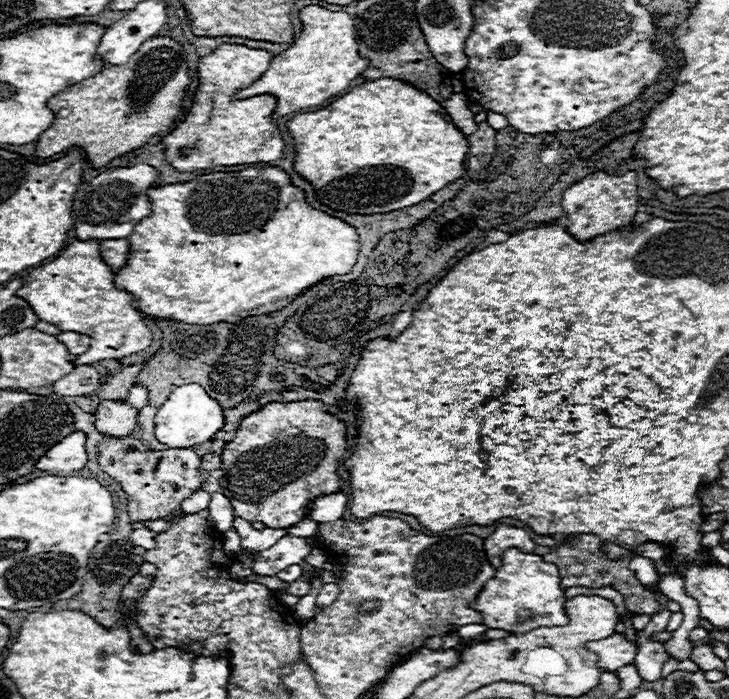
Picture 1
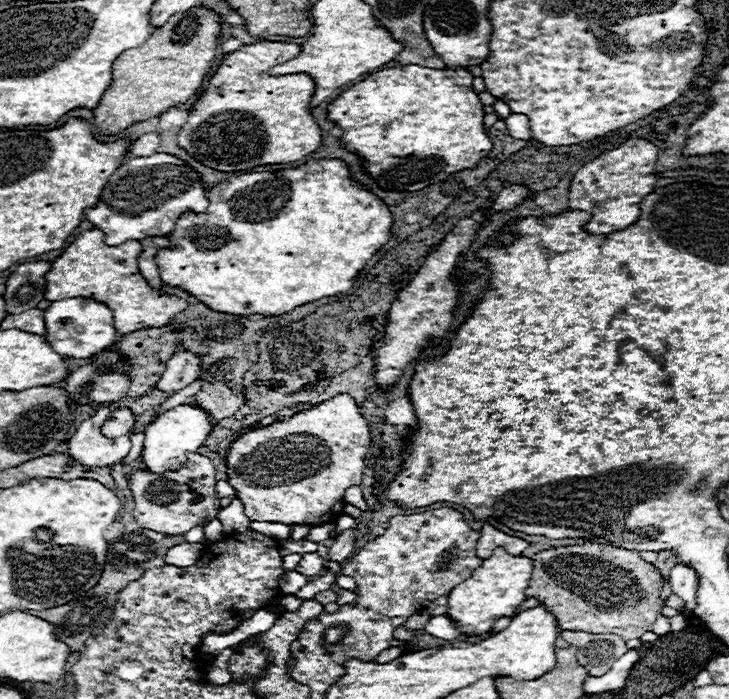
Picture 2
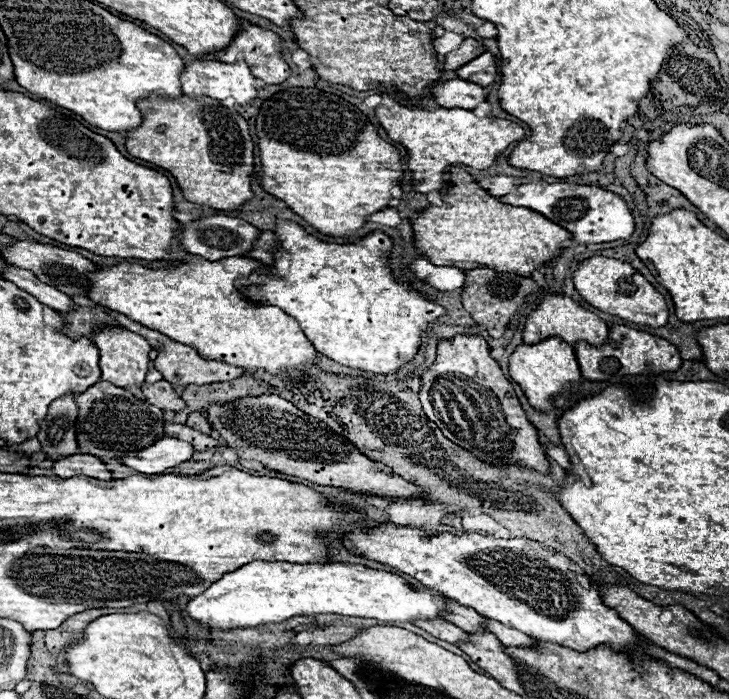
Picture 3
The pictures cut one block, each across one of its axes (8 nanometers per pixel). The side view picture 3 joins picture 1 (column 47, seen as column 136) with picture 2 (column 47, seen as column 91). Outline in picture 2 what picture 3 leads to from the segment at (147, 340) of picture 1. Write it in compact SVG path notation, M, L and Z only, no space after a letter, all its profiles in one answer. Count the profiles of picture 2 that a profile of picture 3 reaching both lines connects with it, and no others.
M82 232L64 250L64 254L52 262L52 268L46 274L46 300L54 302L62 298L82 296L104 302L114 312L114 324L120 334L166 326L178 312L188 308L188 300L166 294L164 290L154 290L138 270L140 252L142 244L138 240L130 240L120 246L108 246L104 242L104 232Z

